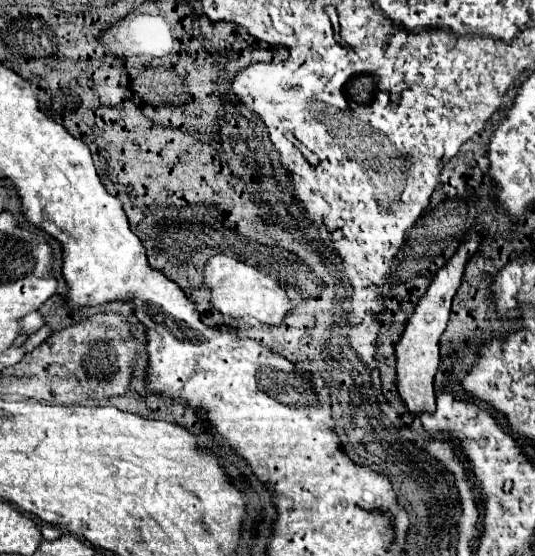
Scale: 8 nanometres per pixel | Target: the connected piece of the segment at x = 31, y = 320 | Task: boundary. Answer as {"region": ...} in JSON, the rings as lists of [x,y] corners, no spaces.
{"region":[[[30,313],[30,315],[26,315],[22,321],[20,321],[20,325],[22,325],[22,329],[28,333],[32,333],[32,331],[36,331],[36,329],[40,329],[42,325],[44,325],[44,317],[40,315],[40,313]]]}

